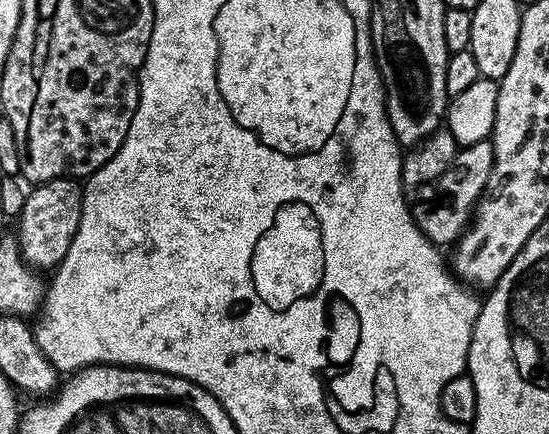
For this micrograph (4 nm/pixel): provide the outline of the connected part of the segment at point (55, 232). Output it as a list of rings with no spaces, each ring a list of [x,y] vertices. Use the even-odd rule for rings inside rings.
[[[72,178],[37,184],[31,191],[25,195],[24,205],[18,217],[20,252],[24,256],[25,264],[30,264],[37,270],[52,270],[60,265],[62,258],[66,258],[66,250],[70,250],[74,234],[78,234],[84,193],[81,185]]]

